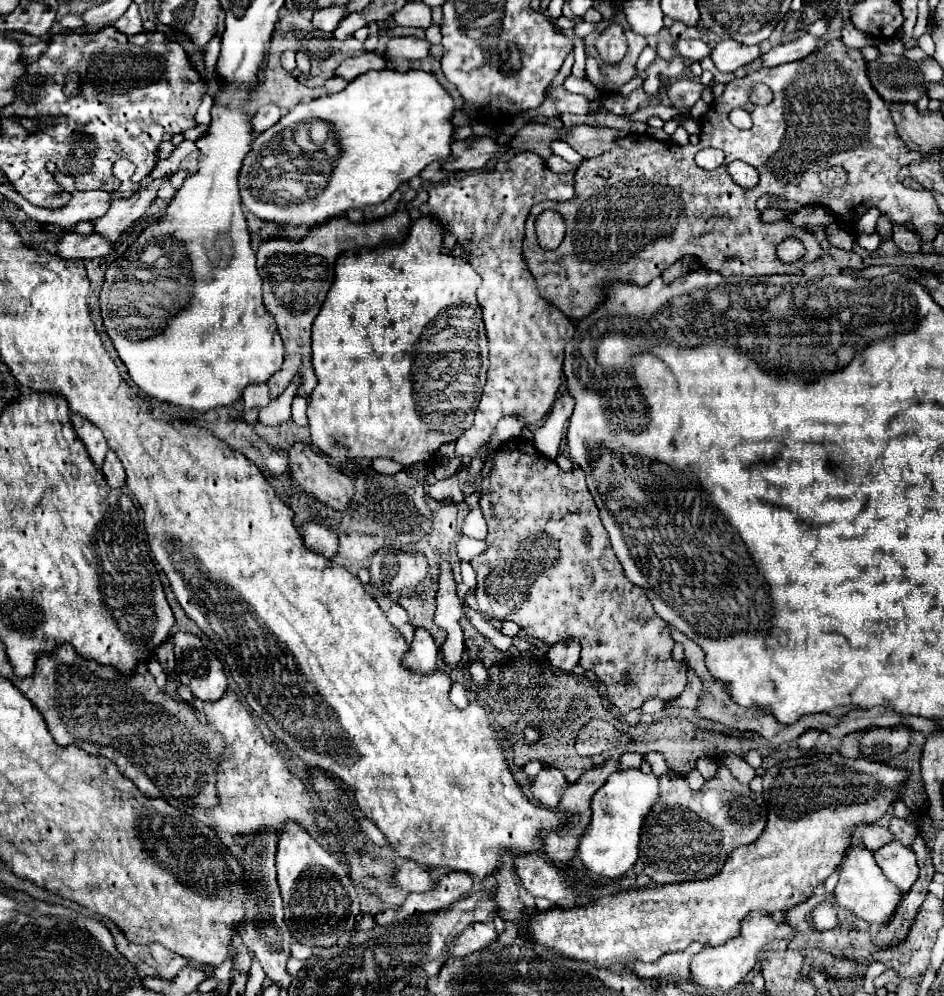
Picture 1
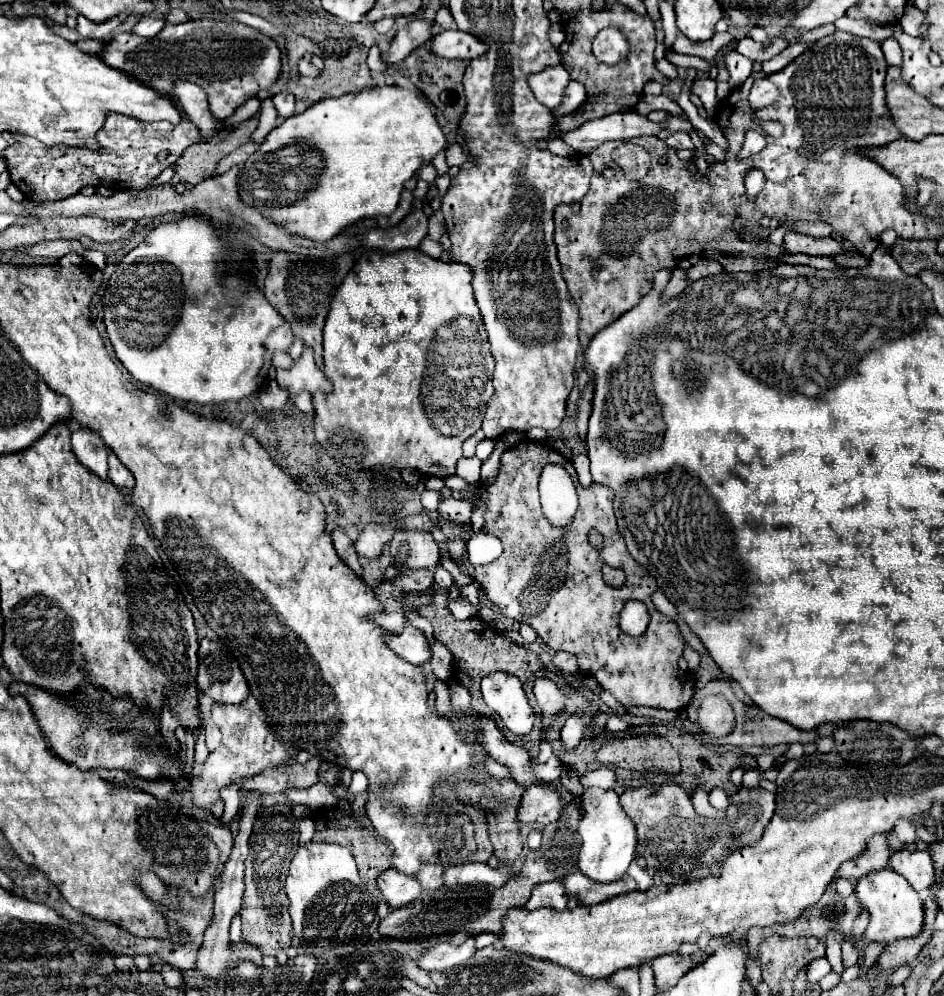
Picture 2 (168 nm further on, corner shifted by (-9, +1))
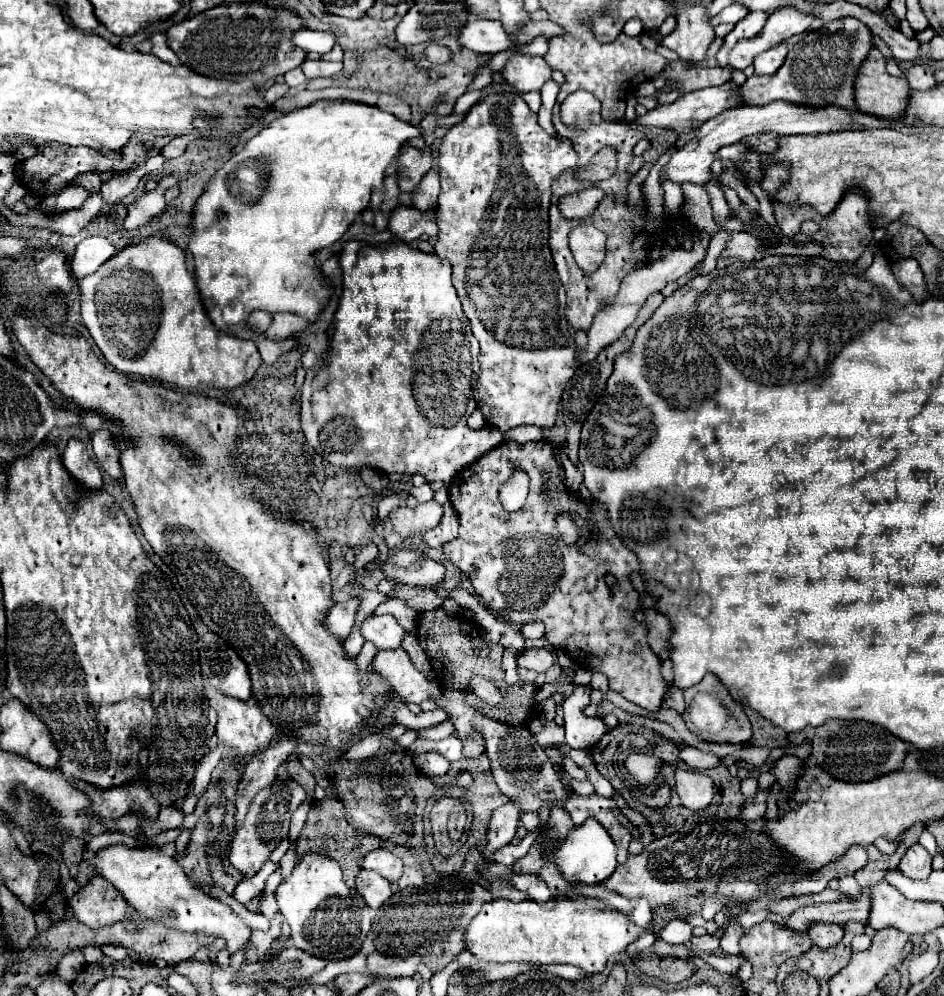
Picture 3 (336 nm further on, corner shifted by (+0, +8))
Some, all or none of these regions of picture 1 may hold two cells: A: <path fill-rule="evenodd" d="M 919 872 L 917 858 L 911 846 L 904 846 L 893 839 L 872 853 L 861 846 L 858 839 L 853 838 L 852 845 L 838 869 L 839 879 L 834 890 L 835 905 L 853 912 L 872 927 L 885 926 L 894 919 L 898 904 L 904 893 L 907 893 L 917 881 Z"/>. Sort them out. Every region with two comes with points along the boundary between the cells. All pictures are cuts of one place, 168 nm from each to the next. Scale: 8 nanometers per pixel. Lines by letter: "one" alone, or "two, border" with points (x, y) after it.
A: two, border (874, 853), (874, 861), (882, 873), (904, 892)

